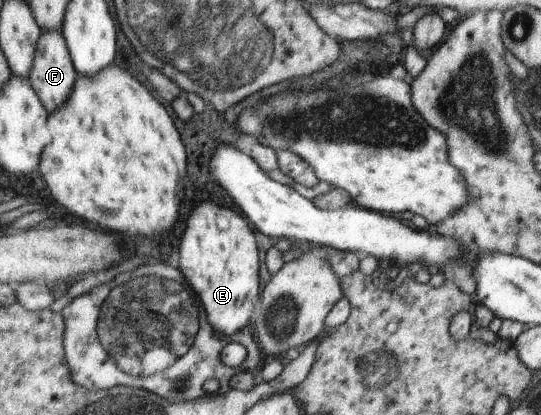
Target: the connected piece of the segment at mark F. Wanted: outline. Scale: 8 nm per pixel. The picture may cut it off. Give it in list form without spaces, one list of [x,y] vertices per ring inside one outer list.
[[[42,30],[42,39],[39,40],[38,57],[35,58],[34,71],[31,73],[30,84],[34,86],[35,93],[49,110],[50,114],[59,112],[71,102],[75,87],[78,86],[79,74],[75,68],[74,58],[67,45],[66,38],[59,30]]]

